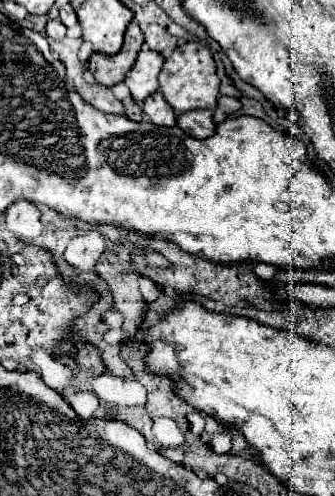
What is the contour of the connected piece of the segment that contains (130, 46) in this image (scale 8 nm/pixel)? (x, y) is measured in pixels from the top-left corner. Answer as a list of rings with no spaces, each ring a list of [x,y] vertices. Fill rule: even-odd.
[[[131,22],[127,26],[127,32],[125,32],[123,48],[113,56],[93,52],[91,58],[87,60],[87,70],[93,74],[93,78],[99,84],[115,86],[115,84],[123,82],[127,72],[133,68],[137,52],[141,50],[141,46],[143,46],[143,34],[141,34],[137,22]]]

